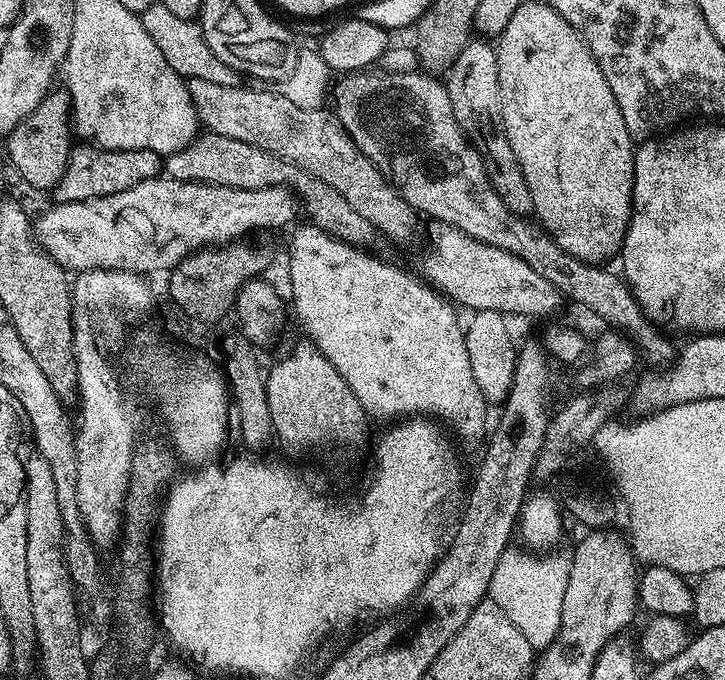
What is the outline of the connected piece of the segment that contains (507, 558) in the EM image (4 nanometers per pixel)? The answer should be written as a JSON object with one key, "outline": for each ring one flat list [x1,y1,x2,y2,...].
{"outline":[[509,550,502,554,502,558,498,558,498,566,494,566,494,578,490,578,487,599,495,602,502,614,506,614,506,618,510,618,510,622,522,630,522,638,526,638,534,650,543,650,552,643,560,628,569,557,552,556,549,560,539,560,536,557,539,555,523,551]]}

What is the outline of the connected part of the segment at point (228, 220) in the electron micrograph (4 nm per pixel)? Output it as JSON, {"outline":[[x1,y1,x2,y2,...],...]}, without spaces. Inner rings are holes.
{"outline":[[157,178,147,180,146,182,138,182,138,186,130,186,130,190,122,190,118,194,110,194,103,196,97,200,87,200,86,202,70,202,62,204,53,203,53,208,48,208,39,213,34,220,34,235,37,244,47,252,48,256,58,262,69,273,79,274,81,272,89,272,95,268,113,268,119,272,138,272,141,274,149,274,148,272,167,273,175,268,178,262,185,260,192,252,199,252,201,248,209,246,219,246,228,244,232,240,239,240,247,237,249,234,256,234,259,228,284,228,296,216,296,208,298,212,298,200,289,189,286,188,263,188,262,190,238,190,230,186,214,186,213,184,195,184,194,182,182,182,181,180,169,180,167,178]]}

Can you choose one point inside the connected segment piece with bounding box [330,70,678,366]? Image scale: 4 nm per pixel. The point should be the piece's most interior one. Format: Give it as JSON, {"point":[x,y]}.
{"point":[435,169]}

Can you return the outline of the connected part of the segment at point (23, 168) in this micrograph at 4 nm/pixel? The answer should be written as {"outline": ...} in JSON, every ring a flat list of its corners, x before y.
{"outline":[[56,86,42,98,34,114,22,118,22,122,18,122,18,126,14,126,14,130,8,133,6,160,18,168,23,183,34,186,37,190,55,189,73,150,74,129,71,115,72,99,67,87]]}

